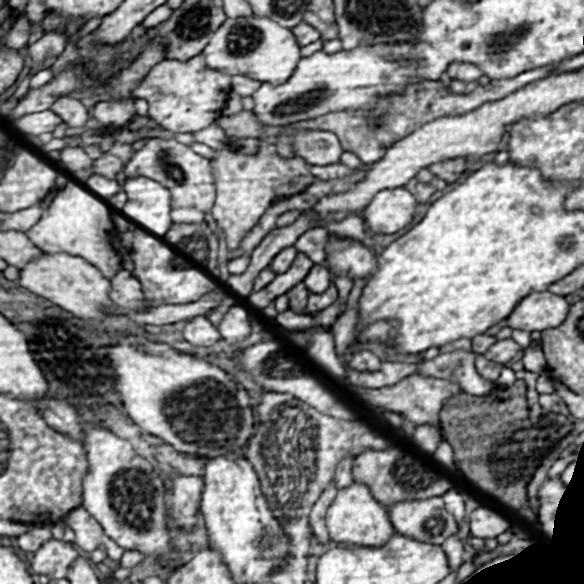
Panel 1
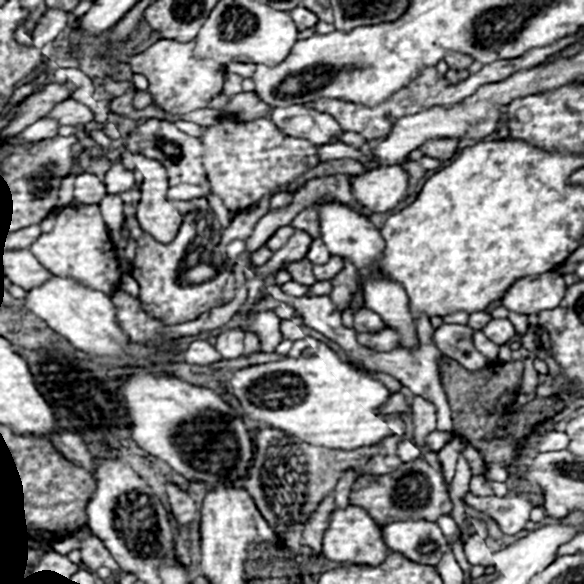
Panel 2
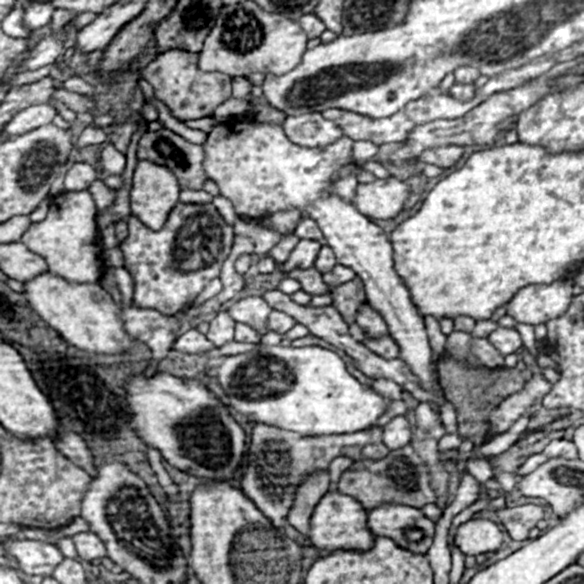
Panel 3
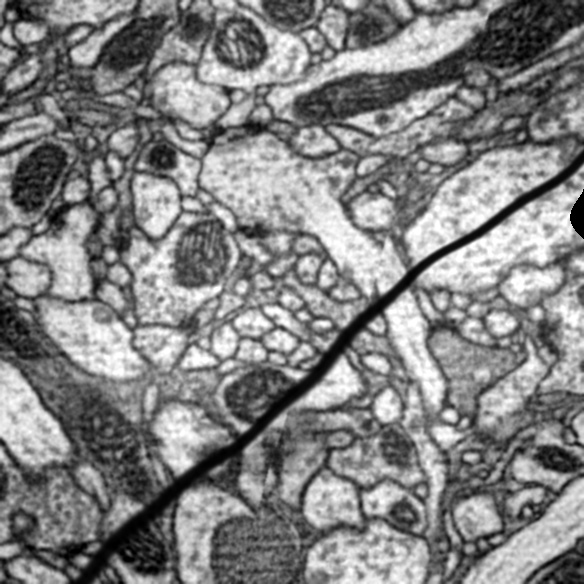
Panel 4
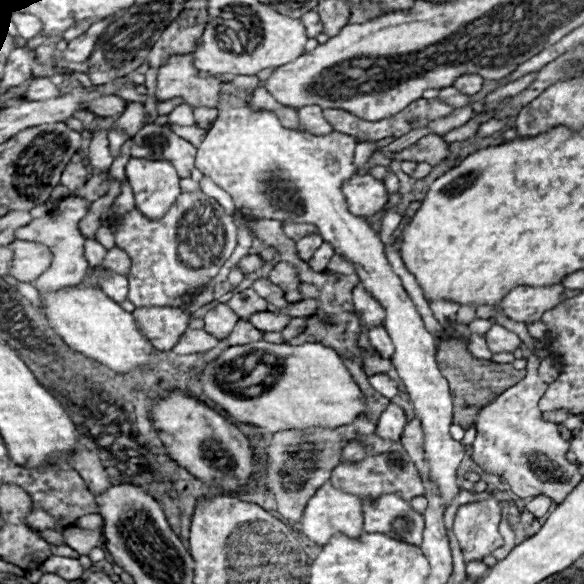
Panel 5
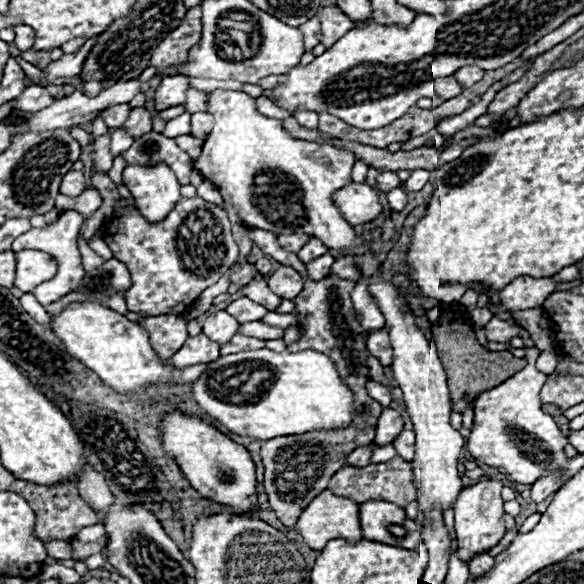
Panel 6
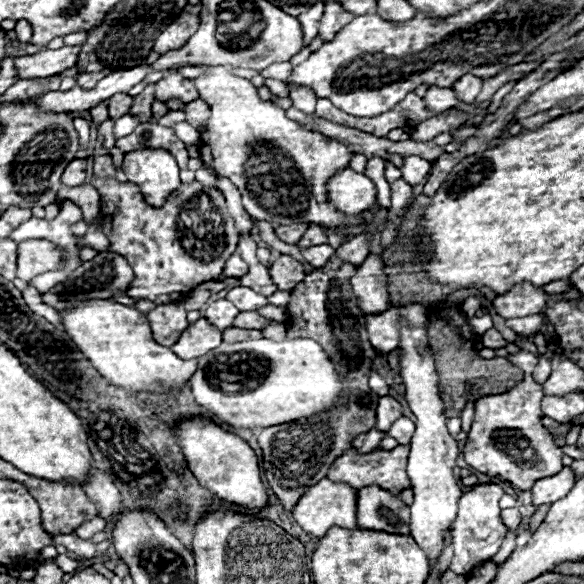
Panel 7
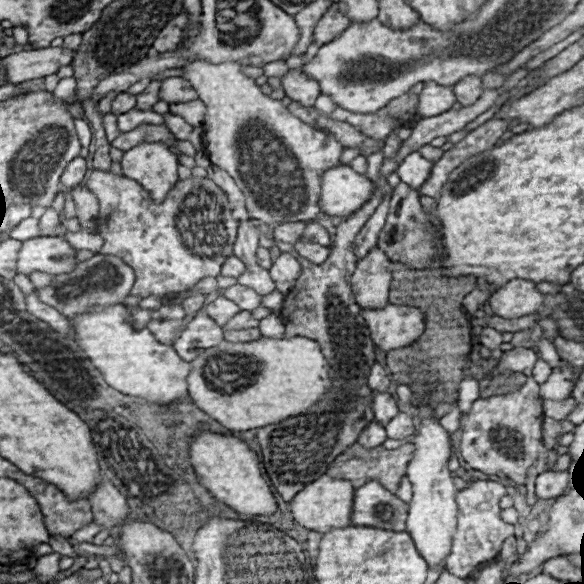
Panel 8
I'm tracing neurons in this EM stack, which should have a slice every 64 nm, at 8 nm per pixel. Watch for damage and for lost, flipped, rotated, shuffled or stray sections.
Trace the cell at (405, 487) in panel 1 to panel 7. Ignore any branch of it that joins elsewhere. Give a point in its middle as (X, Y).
(387, 468)

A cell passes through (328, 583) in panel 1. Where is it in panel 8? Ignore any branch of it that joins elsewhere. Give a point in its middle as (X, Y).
(364, 570)

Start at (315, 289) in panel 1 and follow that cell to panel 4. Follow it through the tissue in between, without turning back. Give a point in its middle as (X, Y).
(328, 275)

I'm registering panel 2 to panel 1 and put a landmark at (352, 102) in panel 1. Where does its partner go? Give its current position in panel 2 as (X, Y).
(348, 85)

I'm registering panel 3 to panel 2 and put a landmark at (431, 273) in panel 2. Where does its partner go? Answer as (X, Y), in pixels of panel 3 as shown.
(440, 283)

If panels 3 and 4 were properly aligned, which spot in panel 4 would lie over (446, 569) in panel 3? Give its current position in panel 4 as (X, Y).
(444, 554)

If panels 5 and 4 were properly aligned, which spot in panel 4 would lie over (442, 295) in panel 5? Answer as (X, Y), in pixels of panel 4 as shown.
(437, 276)

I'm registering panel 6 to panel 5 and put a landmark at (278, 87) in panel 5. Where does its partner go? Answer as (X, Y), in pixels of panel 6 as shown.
(277, 97)

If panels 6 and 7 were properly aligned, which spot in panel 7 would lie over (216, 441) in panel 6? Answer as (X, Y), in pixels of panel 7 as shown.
(217, 431)

